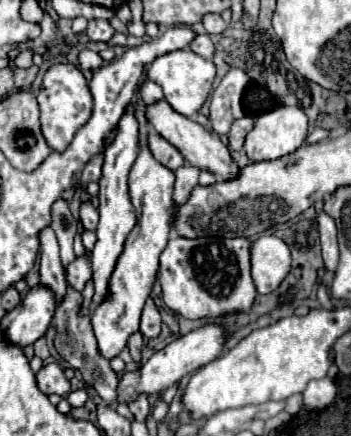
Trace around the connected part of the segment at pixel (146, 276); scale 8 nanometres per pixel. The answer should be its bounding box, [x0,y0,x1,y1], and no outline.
[92,110,174,358]

